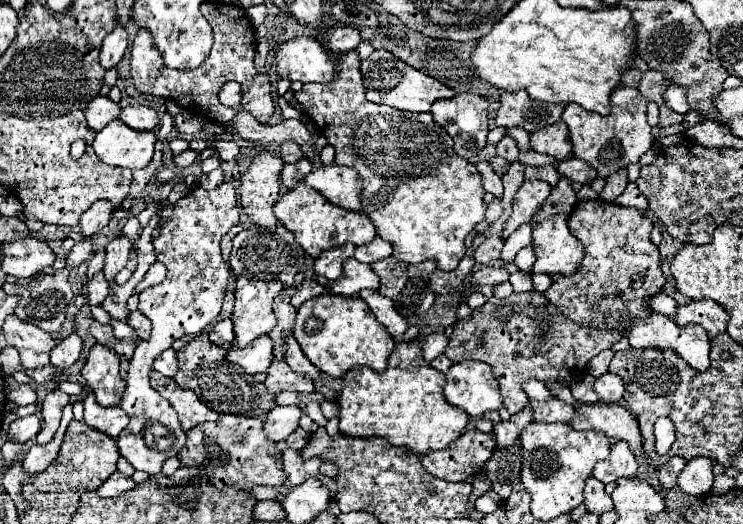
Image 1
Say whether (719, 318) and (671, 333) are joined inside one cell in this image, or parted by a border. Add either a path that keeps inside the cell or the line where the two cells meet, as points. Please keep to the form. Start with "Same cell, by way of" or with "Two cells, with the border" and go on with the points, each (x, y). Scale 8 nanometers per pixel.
Two cells, with the border (674, 319), (682, 327), (689, 324), (702, 326), (707, 331), (711, 340)

